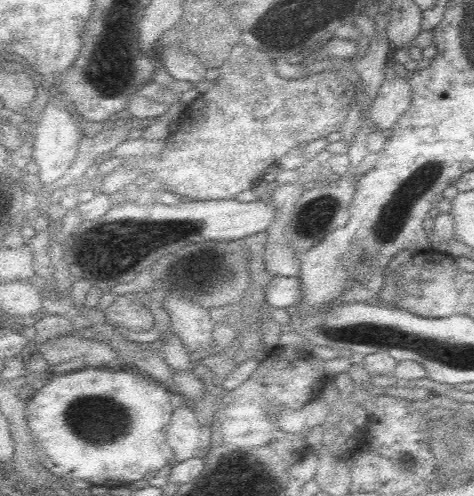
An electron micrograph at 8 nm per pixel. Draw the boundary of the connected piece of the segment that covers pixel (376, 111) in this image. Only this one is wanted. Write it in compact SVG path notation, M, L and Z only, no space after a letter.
M386 76L370 102L368 118L380 128L392 128L398 117L410 106L410 86L407 77Z

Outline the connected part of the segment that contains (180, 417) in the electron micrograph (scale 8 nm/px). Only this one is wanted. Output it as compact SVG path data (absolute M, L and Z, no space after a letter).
M182 404L172 411L165 440L174 451L176 463L194 456L200 440L202 426L197 421L192 407Z

